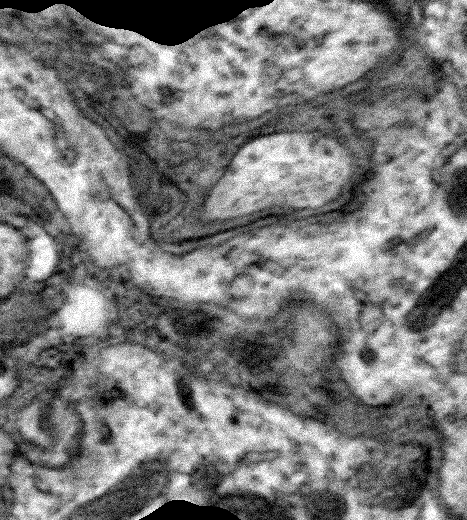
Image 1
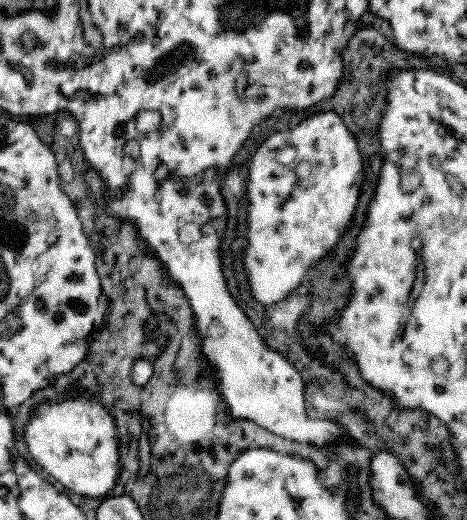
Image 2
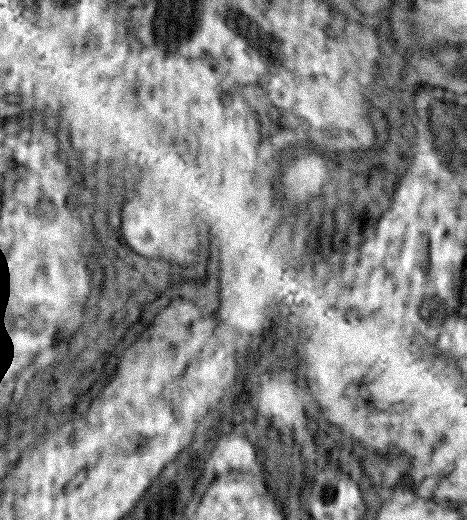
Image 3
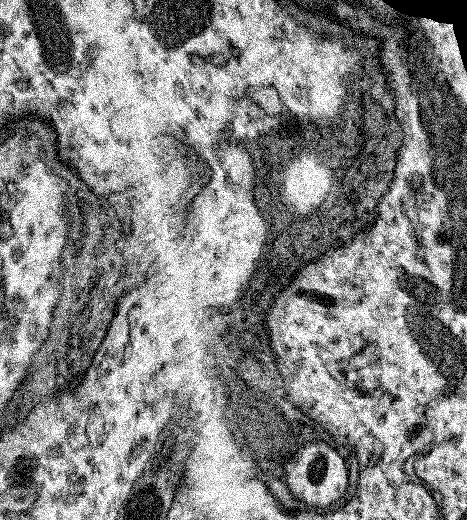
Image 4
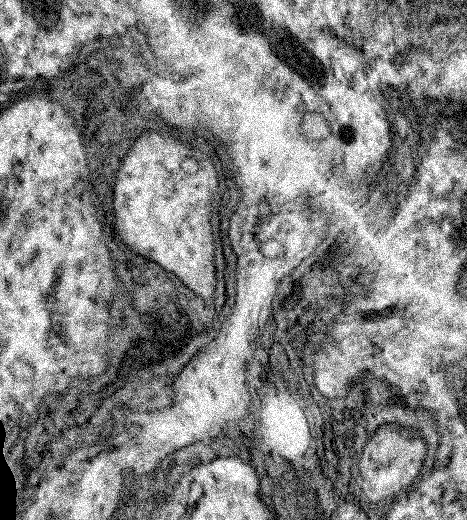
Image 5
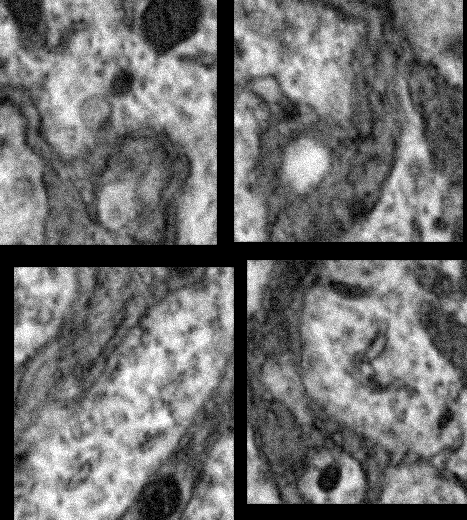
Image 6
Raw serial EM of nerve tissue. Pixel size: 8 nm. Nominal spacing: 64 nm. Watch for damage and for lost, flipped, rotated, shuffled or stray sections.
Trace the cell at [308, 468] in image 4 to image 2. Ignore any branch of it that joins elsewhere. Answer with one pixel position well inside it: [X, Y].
[121, 519]

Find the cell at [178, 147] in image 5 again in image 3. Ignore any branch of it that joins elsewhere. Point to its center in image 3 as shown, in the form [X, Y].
[160, 223]

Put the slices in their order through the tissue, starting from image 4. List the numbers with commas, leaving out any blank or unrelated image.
4, 6, 3, 1, 5, 2

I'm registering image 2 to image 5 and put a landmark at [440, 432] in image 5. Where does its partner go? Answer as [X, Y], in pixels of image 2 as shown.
[23, 425]

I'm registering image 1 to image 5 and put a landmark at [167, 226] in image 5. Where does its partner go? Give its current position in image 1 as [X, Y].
[257, 181]

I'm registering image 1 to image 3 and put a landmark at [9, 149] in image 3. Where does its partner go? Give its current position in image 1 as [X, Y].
[340, 27]

